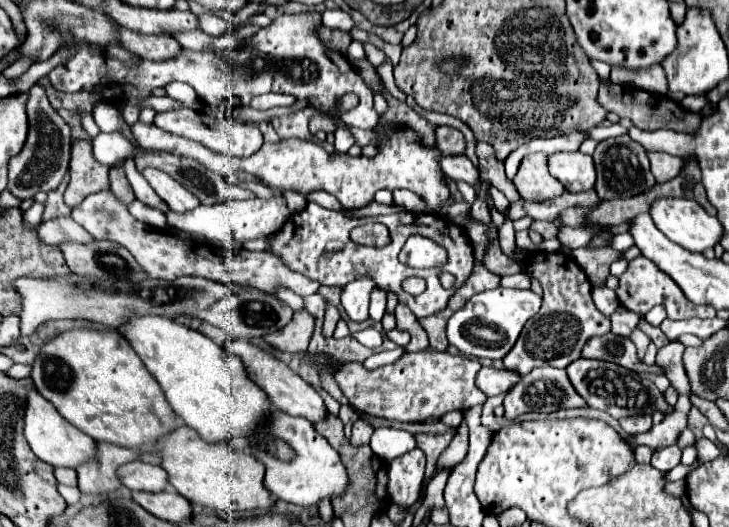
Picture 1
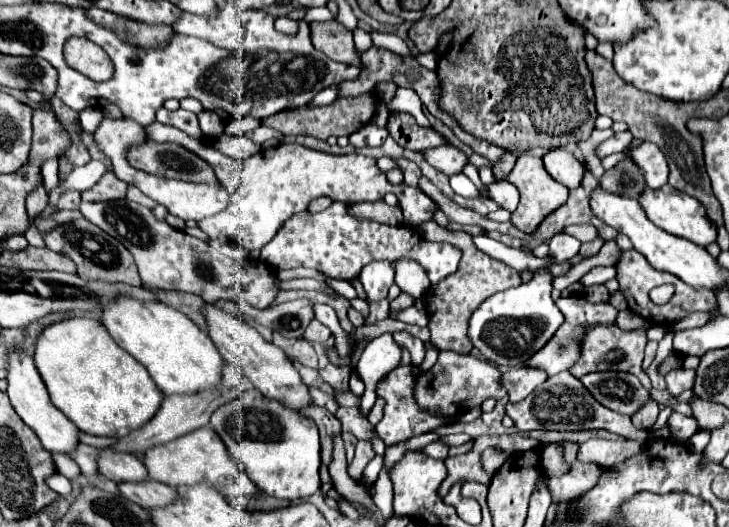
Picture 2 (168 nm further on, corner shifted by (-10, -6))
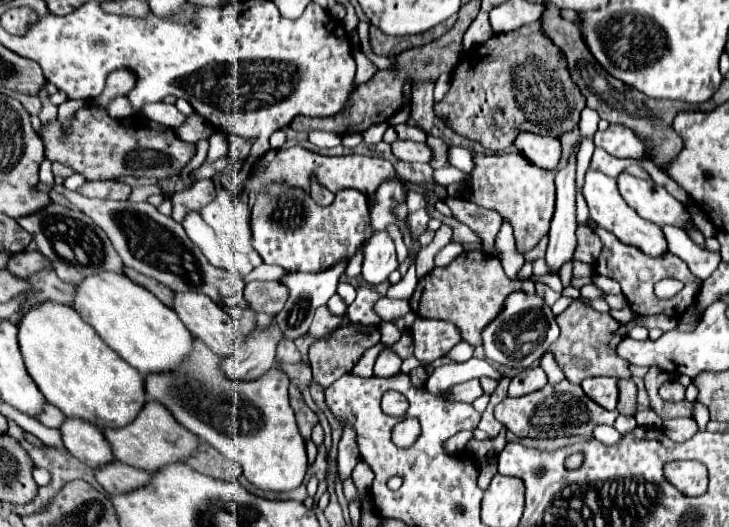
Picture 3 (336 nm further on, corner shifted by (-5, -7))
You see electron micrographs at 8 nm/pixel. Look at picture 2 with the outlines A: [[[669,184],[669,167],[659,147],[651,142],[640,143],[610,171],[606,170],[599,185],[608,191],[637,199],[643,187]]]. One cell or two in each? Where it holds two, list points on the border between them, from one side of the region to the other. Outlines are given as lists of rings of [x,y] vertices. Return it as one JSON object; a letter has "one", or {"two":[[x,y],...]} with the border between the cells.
{"A":{"two":[[626,157],[639,169],[646,185]]}}

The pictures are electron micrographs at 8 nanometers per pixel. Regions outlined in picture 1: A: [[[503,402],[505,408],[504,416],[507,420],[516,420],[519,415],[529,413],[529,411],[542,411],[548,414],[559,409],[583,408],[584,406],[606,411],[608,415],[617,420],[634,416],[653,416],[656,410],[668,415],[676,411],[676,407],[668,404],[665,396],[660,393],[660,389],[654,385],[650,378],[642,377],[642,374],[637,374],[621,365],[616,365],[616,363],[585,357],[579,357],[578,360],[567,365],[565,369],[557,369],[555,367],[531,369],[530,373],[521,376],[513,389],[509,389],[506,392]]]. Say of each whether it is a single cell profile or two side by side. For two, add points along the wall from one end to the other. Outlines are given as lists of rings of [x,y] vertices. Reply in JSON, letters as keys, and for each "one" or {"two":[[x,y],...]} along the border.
{"A":{"two":[[565,369],[569,383],[586,405]]}}

